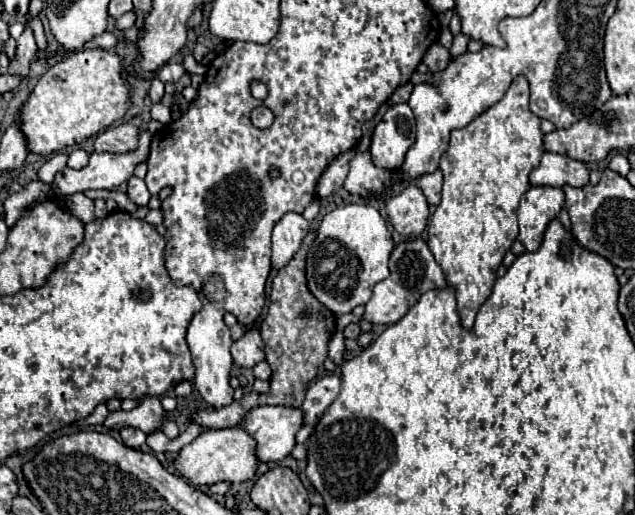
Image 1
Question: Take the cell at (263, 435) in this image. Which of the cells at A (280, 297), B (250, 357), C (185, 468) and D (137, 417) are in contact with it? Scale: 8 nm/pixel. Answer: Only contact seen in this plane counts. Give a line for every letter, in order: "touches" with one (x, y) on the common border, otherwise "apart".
A: touches (266, 404)
B: apart
C: touches (253, 441)
D: apart

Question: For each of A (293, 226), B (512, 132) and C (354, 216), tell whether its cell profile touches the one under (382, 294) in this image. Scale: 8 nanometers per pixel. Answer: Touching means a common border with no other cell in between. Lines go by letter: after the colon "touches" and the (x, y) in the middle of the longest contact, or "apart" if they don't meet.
A: apart
B: touches (436, 261)
C: touches (382, 279)

